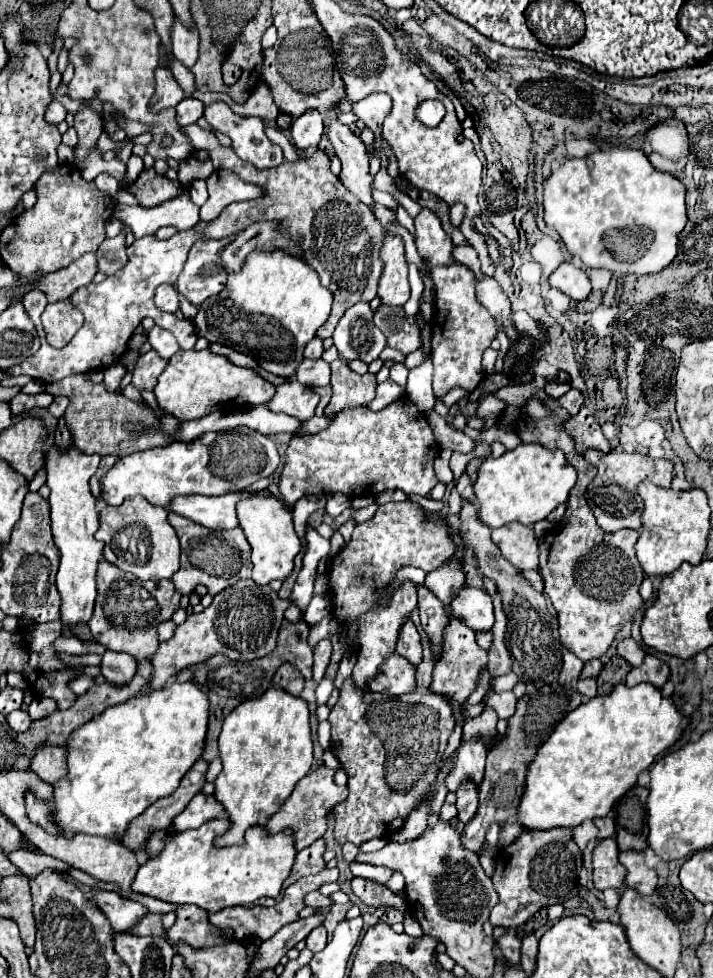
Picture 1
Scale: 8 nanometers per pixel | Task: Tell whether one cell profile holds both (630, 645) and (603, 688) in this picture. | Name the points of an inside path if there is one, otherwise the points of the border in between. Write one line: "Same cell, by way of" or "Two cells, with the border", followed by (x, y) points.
Two cells, with the border (618, 655), (622, 656), (622, 658), (625, 658), (633, 667)

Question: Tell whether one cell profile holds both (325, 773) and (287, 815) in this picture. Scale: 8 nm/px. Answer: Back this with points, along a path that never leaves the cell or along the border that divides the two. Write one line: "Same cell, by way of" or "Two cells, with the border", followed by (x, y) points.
Same cell, by way of (309, 789), (288, 816)

